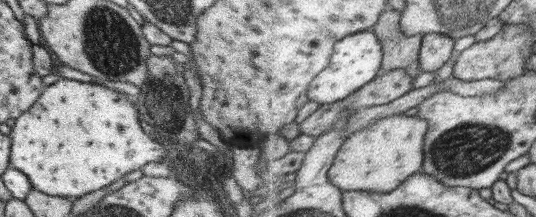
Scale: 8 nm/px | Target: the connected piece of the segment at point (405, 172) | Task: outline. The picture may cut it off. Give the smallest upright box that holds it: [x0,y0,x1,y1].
[330,114,430,193]

